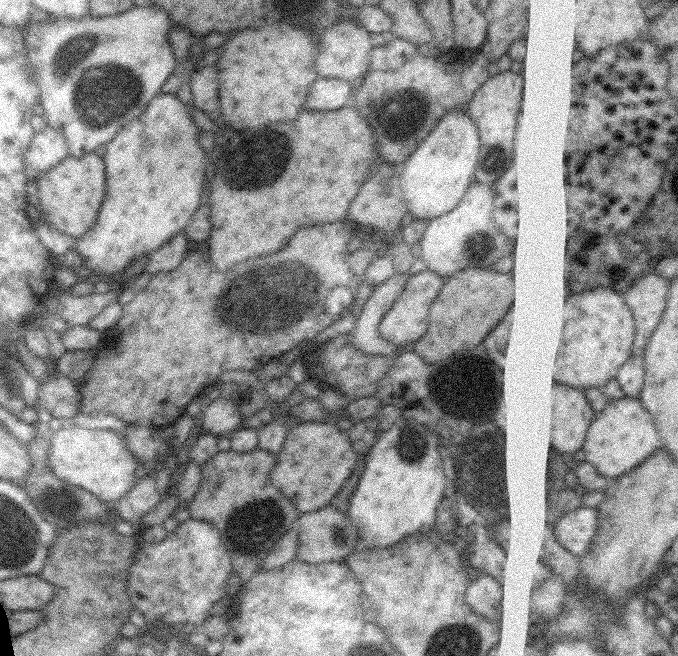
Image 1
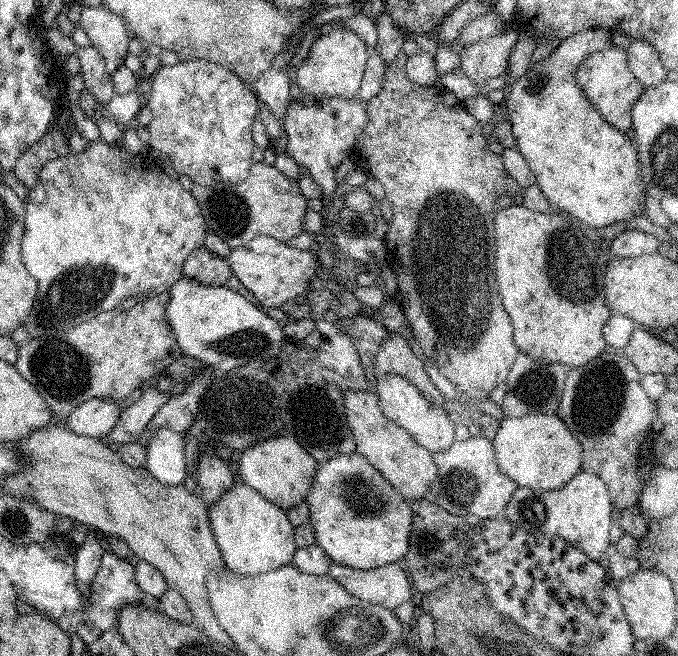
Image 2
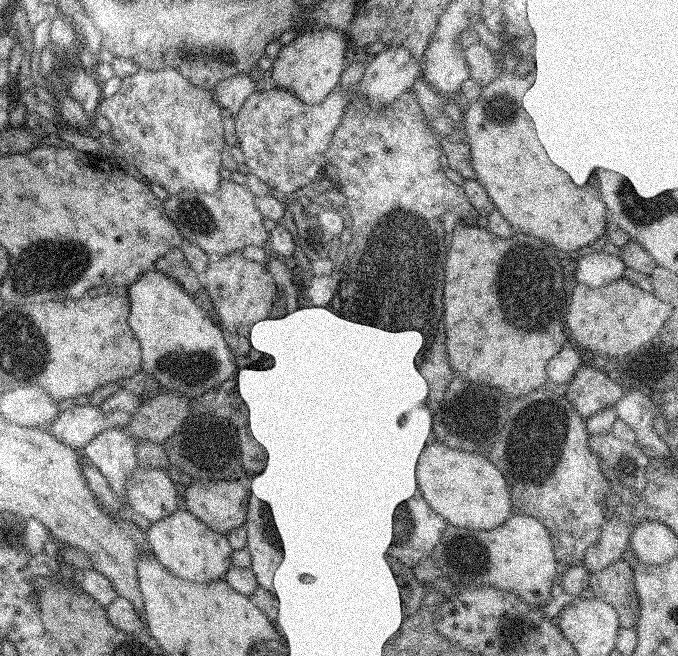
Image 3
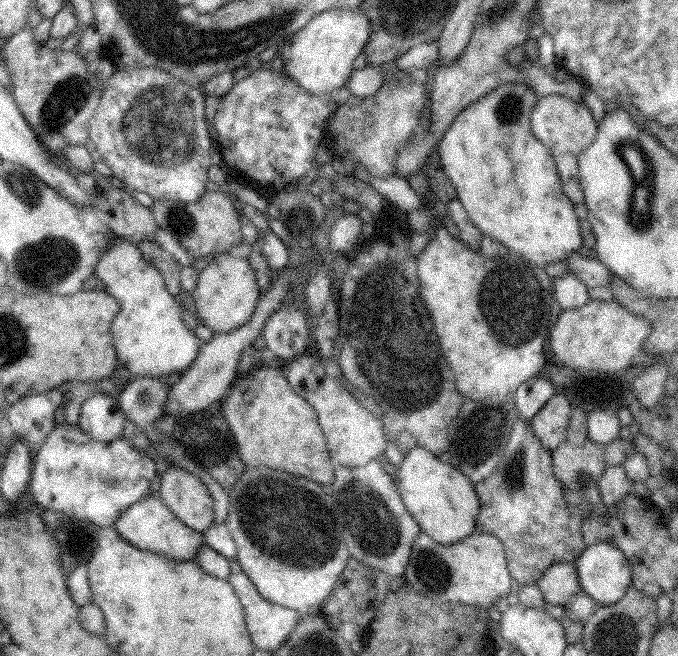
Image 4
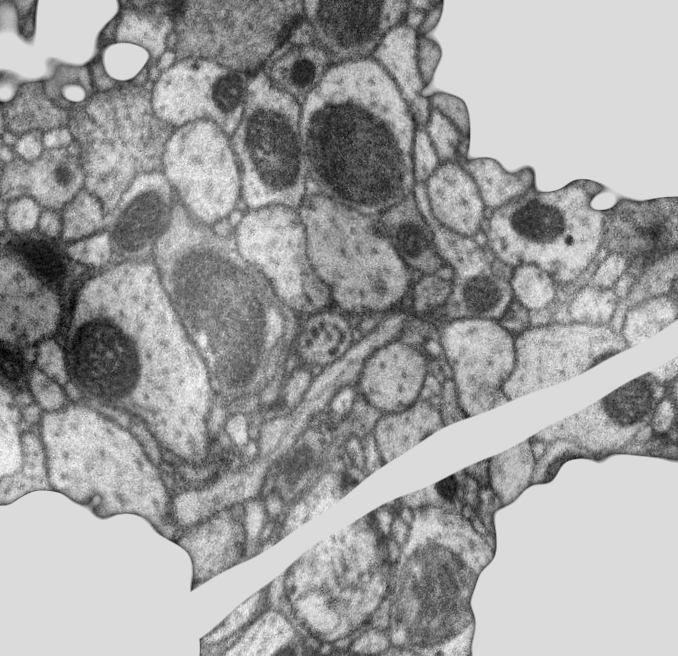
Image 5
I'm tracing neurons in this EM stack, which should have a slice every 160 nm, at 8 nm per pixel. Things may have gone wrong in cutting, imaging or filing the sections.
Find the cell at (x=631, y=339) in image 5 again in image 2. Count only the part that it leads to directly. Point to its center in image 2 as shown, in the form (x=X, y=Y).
(x=97, y=418)

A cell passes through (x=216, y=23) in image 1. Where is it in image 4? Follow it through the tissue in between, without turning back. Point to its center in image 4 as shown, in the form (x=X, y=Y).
(x=671, y=316)

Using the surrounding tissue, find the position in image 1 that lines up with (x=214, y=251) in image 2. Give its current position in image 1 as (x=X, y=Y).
(x=303, y=530)

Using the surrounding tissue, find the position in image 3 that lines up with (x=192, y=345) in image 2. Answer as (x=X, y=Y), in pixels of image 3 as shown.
(x=151, y=361)

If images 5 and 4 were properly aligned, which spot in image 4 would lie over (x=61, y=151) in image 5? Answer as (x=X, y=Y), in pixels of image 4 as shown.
(x=586, y=494)

